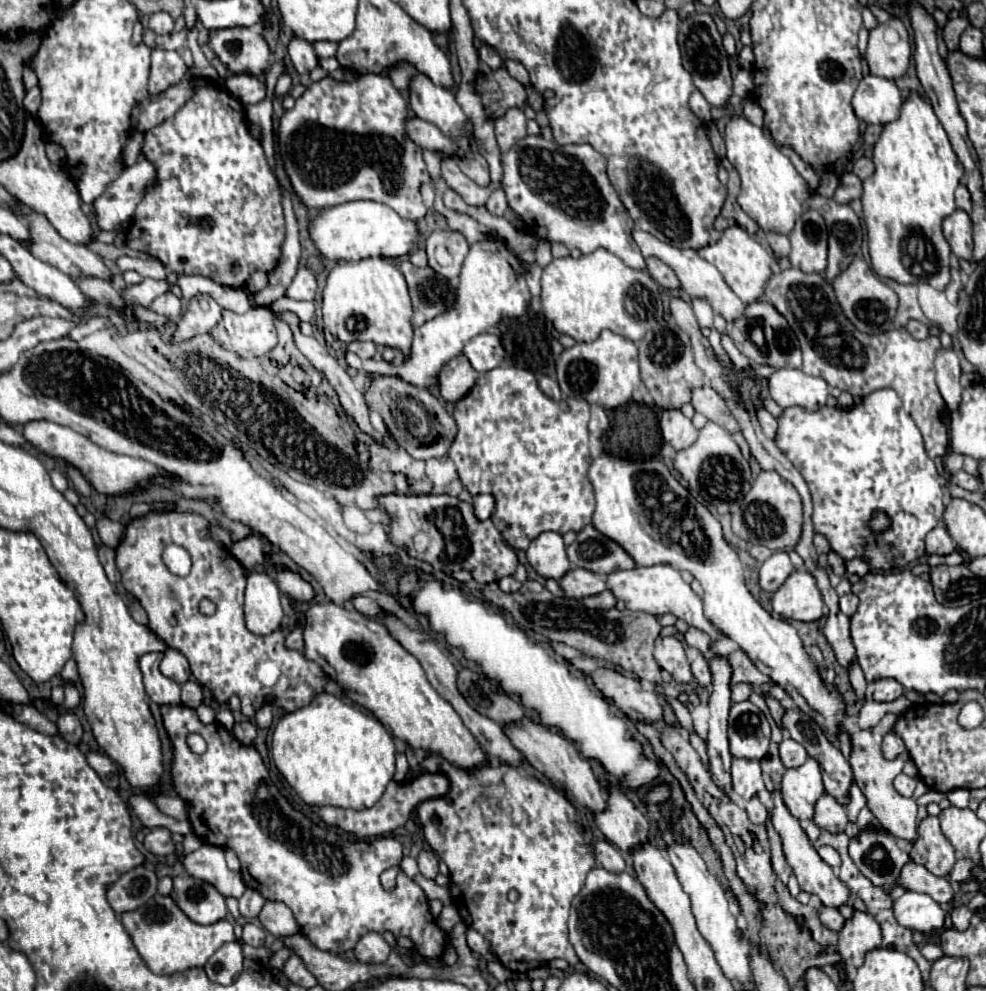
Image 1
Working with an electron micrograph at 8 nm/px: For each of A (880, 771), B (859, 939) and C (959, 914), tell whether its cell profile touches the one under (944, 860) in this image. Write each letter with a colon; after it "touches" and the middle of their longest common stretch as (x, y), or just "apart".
A: touches (917, 832)
B: apart
C: apart

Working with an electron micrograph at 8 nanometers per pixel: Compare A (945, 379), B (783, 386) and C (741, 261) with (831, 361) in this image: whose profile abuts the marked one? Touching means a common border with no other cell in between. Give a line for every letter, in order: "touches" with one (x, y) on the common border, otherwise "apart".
A: touches (935, 379)
B: touches (816, 376)
C: touches (769, 278)

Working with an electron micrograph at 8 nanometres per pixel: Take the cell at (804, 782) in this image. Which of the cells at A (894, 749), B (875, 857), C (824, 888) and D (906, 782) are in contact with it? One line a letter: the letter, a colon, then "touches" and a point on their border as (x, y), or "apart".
A: apart
B: apart
C: touches (787, 808)
D: apart

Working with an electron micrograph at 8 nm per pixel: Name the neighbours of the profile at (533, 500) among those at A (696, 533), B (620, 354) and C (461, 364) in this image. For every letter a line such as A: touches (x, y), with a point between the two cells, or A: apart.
A: touches (593, 489)
B: touches (578, 398)
C: touches (467, 391)

